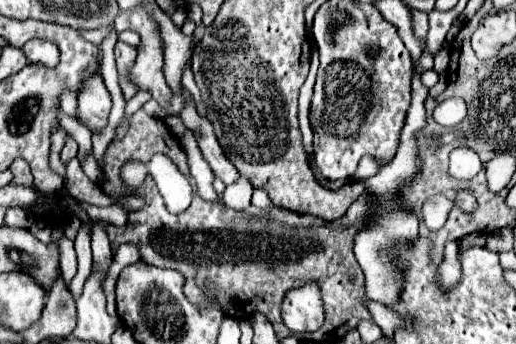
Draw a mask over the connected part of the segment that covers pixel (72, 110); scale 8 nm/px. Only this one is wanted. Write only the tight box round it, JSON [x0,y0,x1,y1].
[59,90,76,116]

